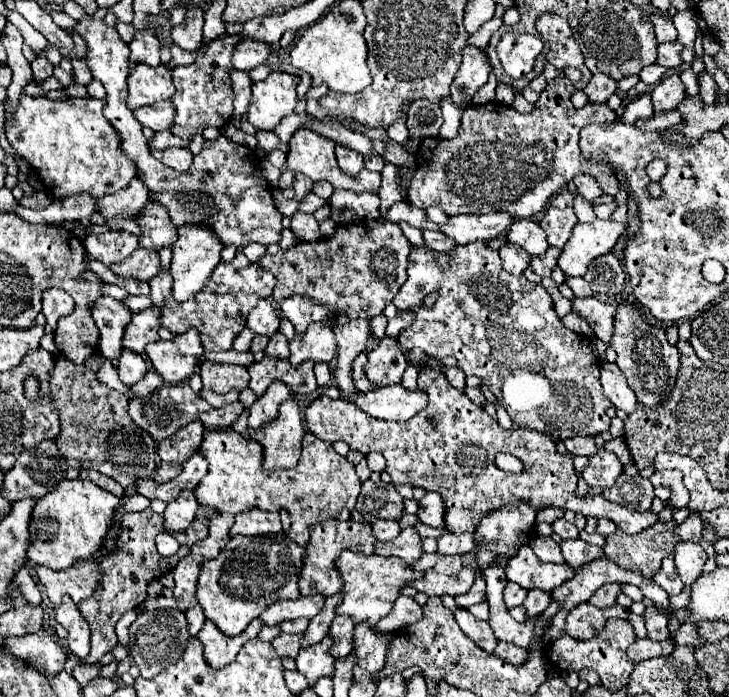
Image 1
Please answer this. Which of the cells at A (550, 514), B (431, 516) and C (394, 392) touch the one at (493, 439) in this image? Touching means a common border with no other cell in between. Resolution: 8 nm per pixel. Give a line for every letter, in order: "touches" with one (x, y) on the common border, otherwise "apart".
A: touches (552, 506)
B: touches (442, 503)
C: touches (394, 420)

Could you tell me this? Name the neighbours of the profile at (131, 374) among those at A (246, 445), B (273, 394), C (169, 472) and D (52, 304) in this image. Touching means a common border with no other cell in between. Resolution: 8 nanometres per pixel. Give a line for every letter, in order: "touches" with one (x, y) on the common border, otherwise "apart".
A: apart
B: apart
C: apart
D: apart

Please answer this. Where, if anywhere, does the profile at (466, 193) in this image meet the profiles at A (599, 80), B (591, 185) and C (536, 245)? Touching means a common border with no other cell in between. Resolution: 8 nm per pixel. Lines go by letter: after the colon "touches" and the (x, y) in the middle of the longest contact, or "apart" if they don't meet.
A: touches (587, 81)
B: touches (593, 176)
C: touches (521, 218)

